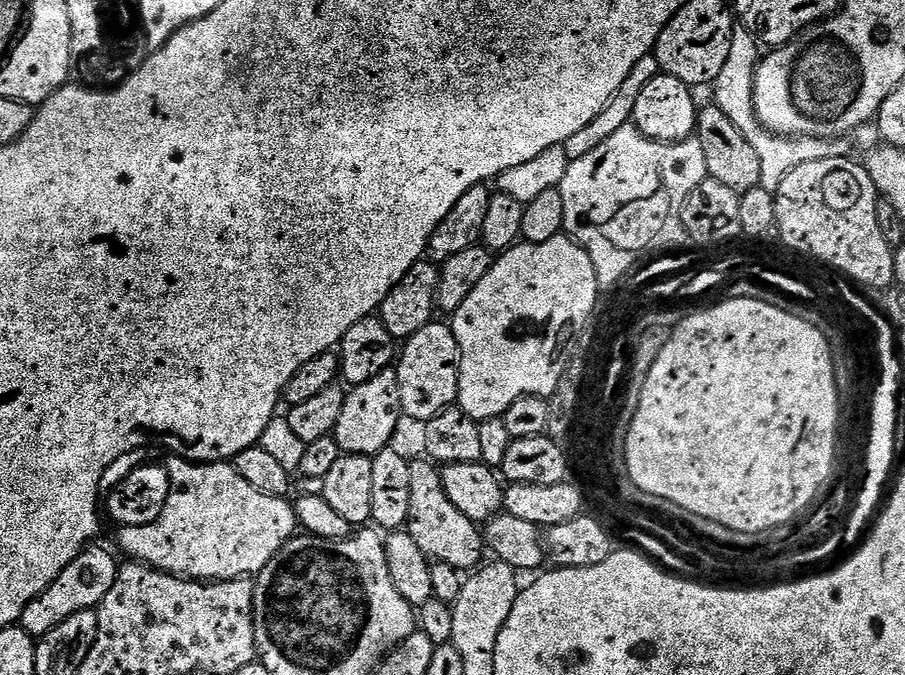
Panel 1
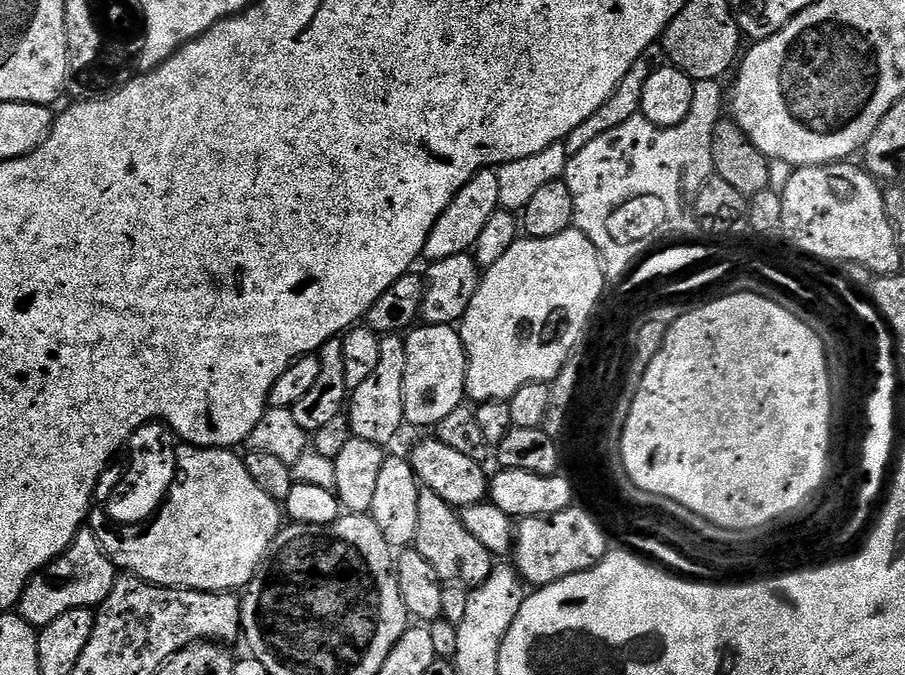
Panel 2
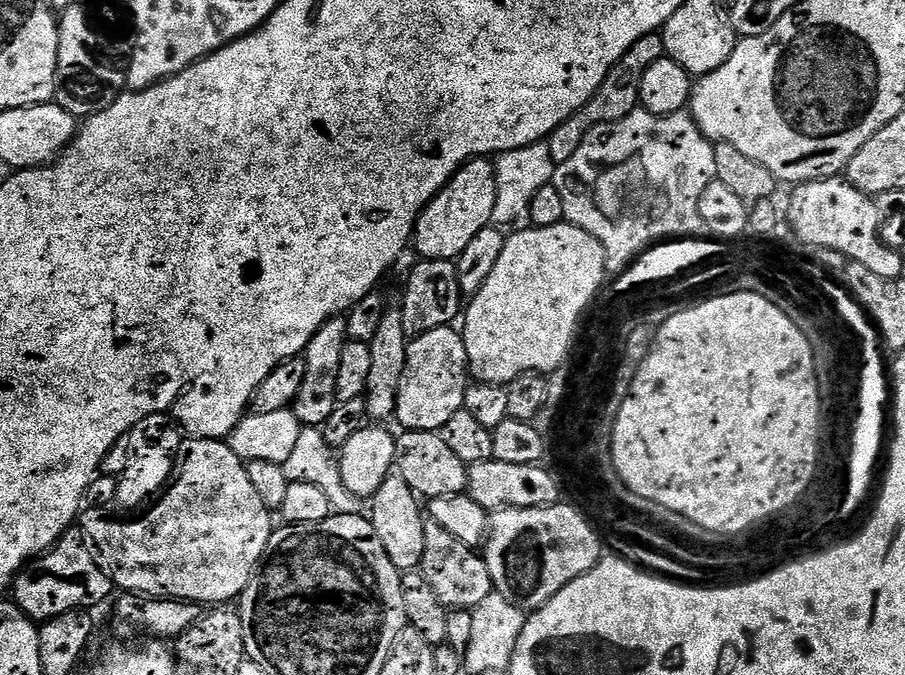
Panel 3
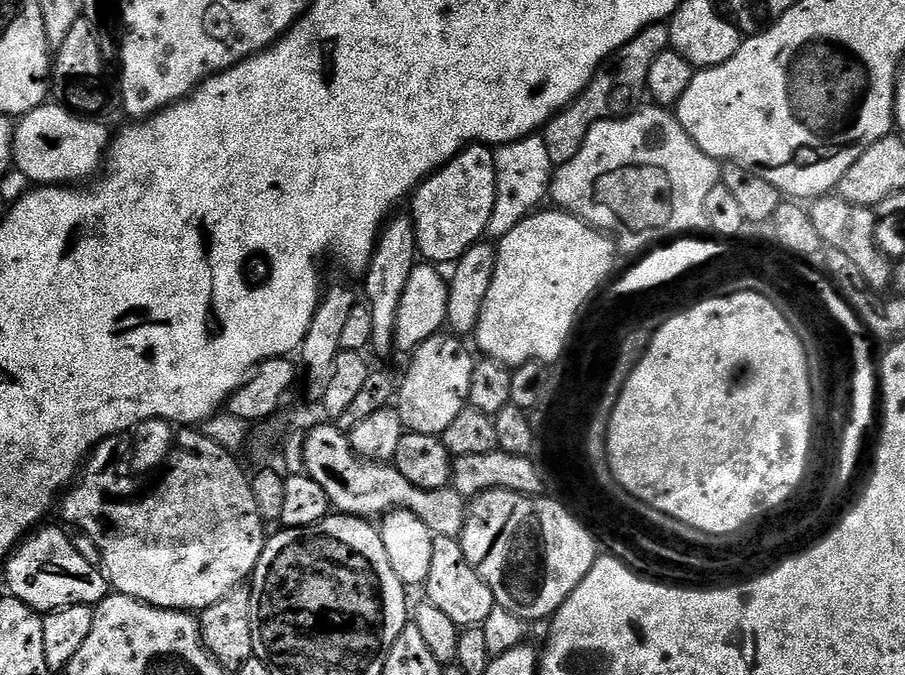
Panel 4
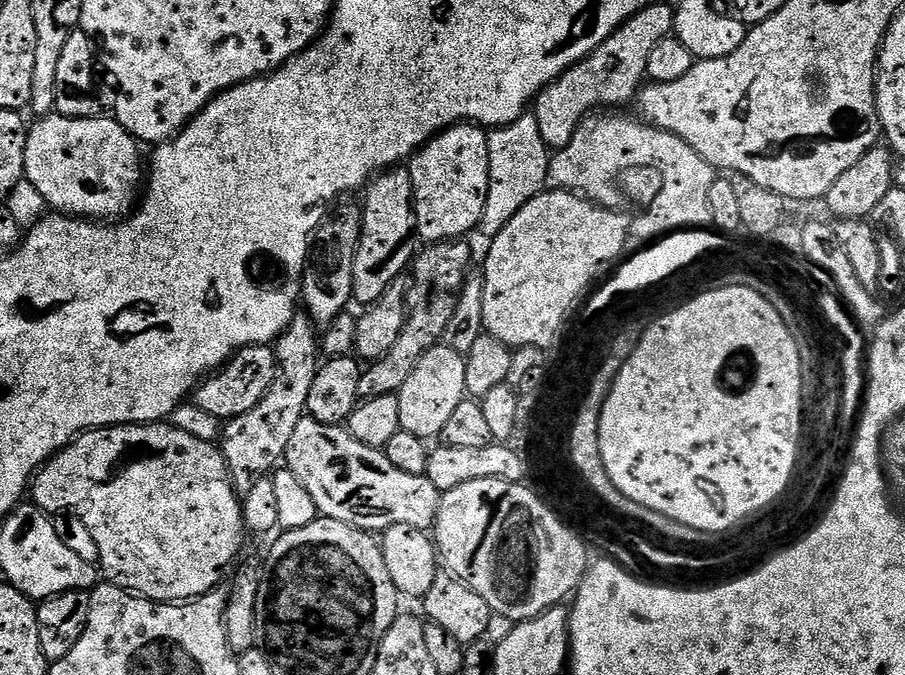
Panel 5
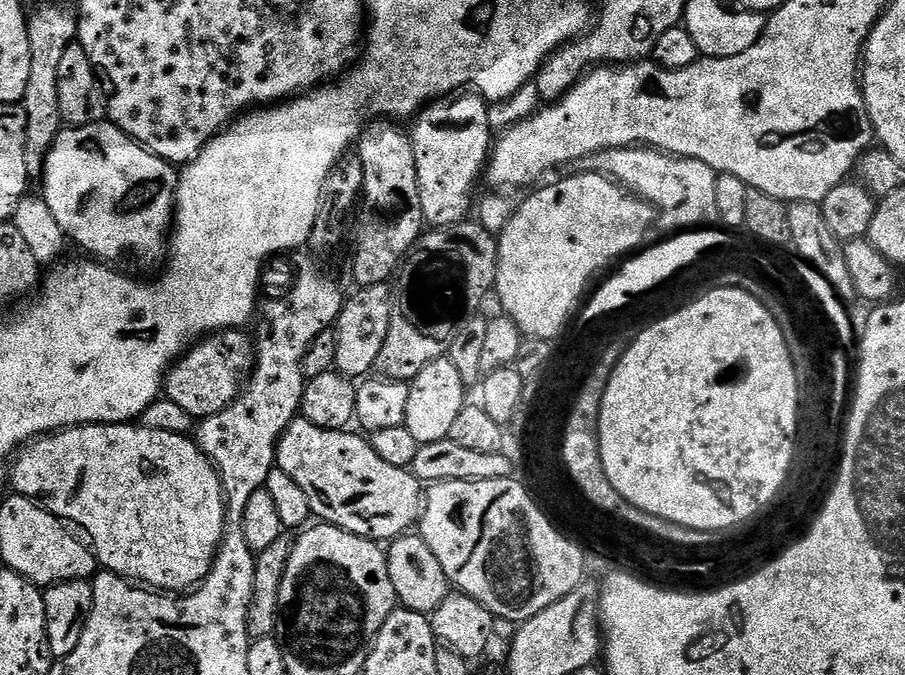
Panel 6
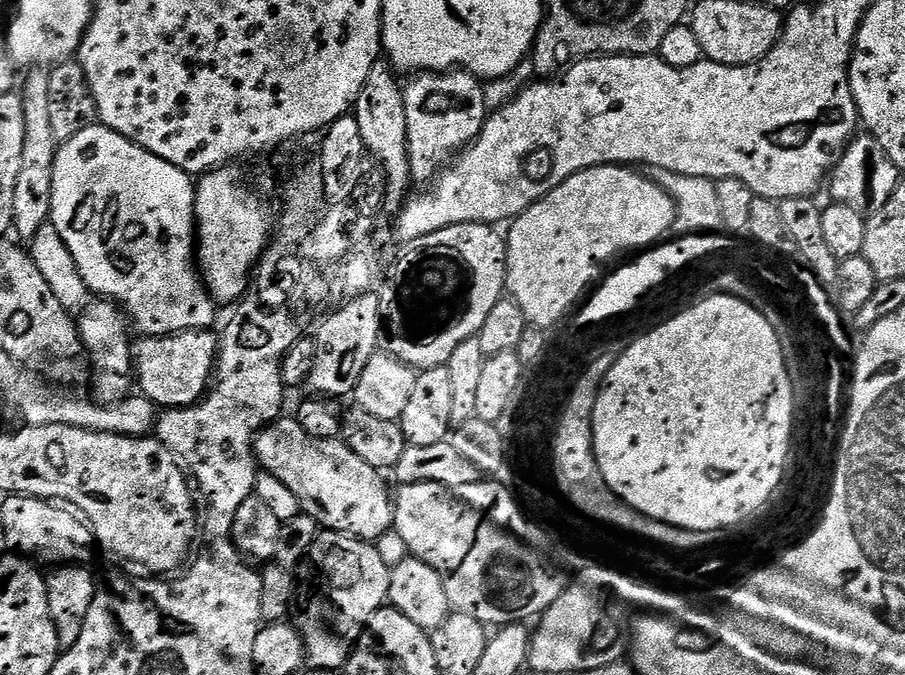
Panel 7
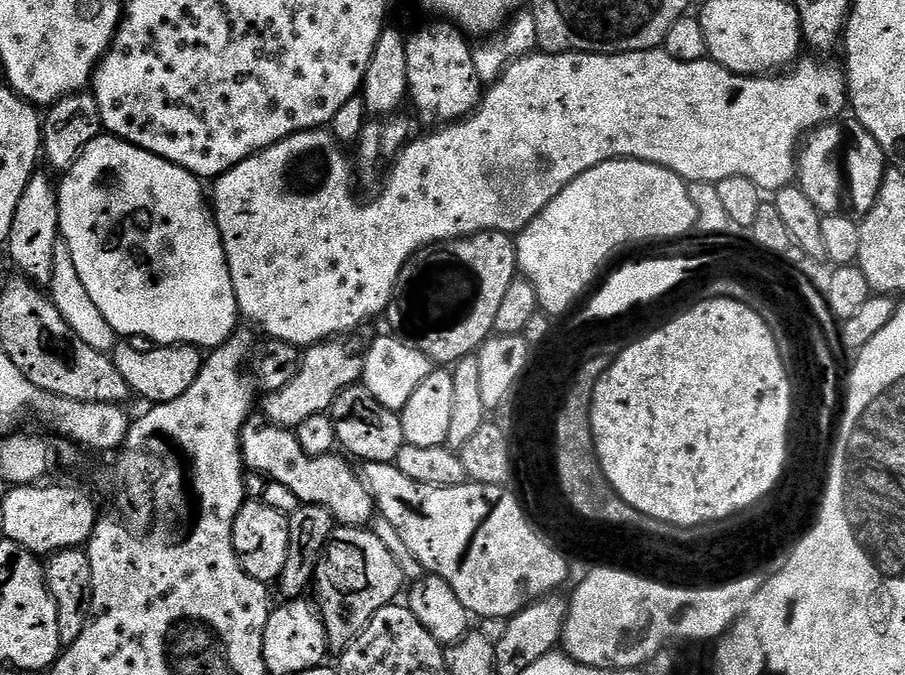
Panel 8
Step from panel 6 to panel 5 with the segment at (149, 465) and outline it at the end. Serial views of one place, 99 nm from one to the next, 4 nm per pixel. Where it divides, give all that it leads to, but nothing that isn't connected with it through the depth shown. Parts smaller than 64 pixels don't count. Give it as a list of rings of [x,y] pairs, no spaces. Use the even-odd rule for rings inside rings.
[[[168,422],[116,424],[112,428],[94,428],[90,432],[83,432],[37,471],[30,485],[30,500],[45,514],[72,511],[80,519],[81,526],[88,531],[89,538],[96,543],[96,552],[100,555],[98,568],[103,579],[119,588],[126,588],[135,595],[145,596],[147,600],[191,602],[197,596],[205,596],[208,592],[219,589],[224,571],[235,562],[236,555],[244,544],[244,536],[246,537],[242,500],[232,484],[232,477],[228,475],[228,463],[224,461],[223,452],[216,444],[207,444],[191,434],[182,434],[182,430],[173,428]]]

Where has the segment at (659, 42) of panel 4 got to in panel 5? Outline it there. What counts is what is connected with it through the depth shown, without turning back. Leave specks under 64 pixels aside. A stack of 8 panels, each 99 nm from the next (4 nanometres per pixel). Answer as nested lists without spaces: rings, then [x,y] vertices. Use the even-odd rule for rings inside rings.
[[[654,2],[649,8],[643,8],[641,12],[631,16],[614,35],[606,38],[606,42],[593,50],[585,60],[569,68],[555,82],[548,84],[540,91],[540,95],[534,101],[534,115],[538,122],[538,134],[542,134],[542,142],[546,142],[549,150],[567,148],[568,143],[576,137],[576,133],[581,131],[580,119],[587,112],[592,112],[595,108],[614,108],[610,110],[616,110],[619,109],[616,108],[619,104],[628,104],[631,100],[633,103],[637,99],[648,74],[646,62],[650,62],[650,54],[654,46],[658,46],[658,42],[673,35],[672,27],[675,17],[676,13],[671,3],[668,5]]]

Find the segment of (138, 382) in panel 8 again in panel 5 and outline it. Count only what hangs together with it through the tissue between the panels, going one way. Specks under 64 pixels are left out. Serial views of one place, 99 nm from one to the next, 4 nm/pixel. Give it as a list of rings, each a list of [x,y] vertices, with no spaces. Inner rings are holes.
[[[255,344],[249,348],[242,348],[223,368],[213,371],[195,389],[194,403],[202,406],[202,410],[206,410],[206,414],[214,414],[214,418],[227,422],[242,414],[247,414],[249,410],[254,410],[254,406],[258,406],[258,402],[262,402],[262,398],[266,398],[266,394],[274,386],[279,375],[280,367],[275,347],[267,344]]]

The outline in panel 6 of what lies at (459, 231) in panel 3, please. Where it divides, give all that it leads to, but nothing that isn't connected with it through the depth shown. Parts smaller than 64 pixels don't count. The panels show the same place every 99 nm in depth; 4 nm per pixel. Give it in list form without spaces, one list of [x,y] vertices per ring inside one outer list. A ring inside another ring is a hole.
[[[456,94],[451,98],[435,101],[423,108],[415,117],[410,128],[414,146],[414,166],[418,166],[418,198],[422,198],[422,214],[425,225],[433,229],[449,228],[452,224],[463,224],[469,219],[468,211],[473,211],[472,195],[476,183],[481,183],[486,172],[488,157],[494,143],[494,129],[488,117],[489,101],[475,94]]]

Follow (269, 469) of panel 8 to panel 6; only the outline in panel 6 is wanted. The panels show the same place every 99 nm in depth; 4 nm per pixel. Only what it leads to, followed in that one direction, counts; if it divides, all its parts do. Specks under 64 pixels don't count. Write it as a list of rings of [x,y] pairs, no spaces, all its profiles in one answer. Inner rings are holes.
[[[297,418],[282,434],[276,447],[276,462],[306,493],[317,521],[333,524],[367,540],[391,542],[419,521],[422,484],[409,469],[382,462],[371,443],[360,436],[355,436],[352,430],[322,430],[308,420]]]

